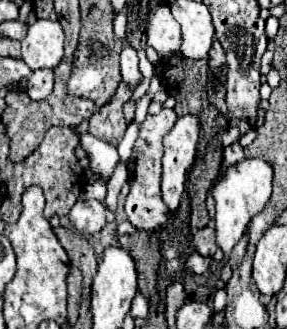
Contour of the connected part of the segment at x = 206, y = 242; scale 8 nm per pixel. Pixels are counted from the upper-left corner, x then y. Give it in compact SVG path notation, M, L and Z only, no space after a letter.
M207 225L205 229L199 229L195 235L193 235L193 247L197 253L201 253L203 257L211 257L217 249L217 243L215 243L215 229L211 225Z

